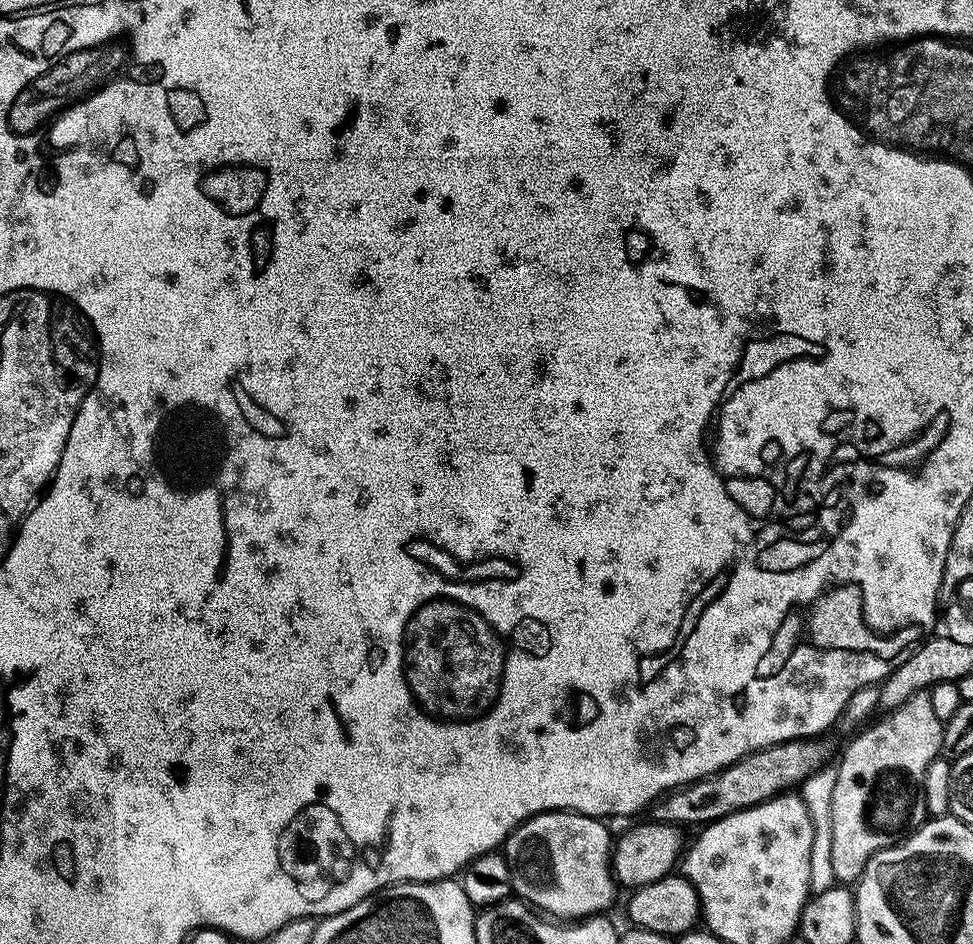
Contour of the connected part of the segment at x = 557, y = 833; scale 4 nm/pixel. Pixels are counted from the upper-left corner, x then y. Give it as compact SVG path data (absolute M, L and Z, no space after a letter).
M543 812L520 825L506 841L513 893L525 904L560 922L579 922L607 913L616 900L618 885L612 870L614 835L604 824L607 823L603 819L577 812Z

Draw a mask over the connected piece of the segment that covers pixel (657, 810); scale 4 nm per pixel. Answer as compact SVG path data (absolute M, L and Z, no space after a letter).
M805 738L755 752L723 772L707 776L696 784L687 784L676 792L668 793L664 799L657 800L650 809L651 819L657 824L674 824L684 828L694 824L707 826L735 812L765 804L767 800L795 789L792 788L795 784L796 787L803 785L805 780L825 767L824 748L820 743L819 739Z

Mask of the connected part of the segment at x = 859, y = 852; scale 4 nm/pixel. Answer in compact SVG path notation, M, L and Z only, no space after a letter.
M931 691L915 692L901 708L891 709L877 724L869 723L865 732L853 738L844 752L844 761L838 764L834 874L841 885L855 885L877 852L887 852L905 833L929 819L922 789L930 766L944 747L945 725L936 713L932 696Z

